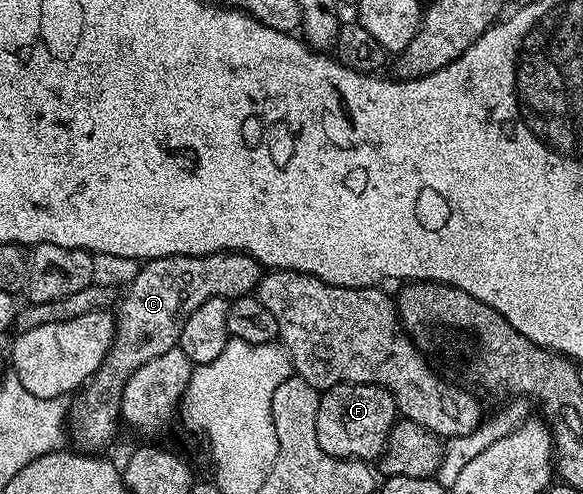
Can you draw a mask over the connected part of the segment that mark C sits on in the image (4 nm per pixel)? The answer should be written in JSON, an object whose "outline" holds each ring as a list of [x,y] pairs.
{"outline":[[[213,252],[207,256],[169,256],[147,260],[139,267],[136,278],[121,293],[116,304],[114,321],[114,341],[104,358],[104,362],[96,370],[96,374],[86,381],[84,387],[73,397],[68,408],[68,436],[74,440],[79,449],[86,454],[98,454],[114,440],[118,432],[118,424],[122,420],[122,391],[128,378],[144,362],[152,362],[152,358],[160,358],[160,354],[168,354],[168,350],[178,347],[180,330],[192,314],[192,310],[204,306],[208,298],[224,298],[236,300],[240,296],[251,295],[262,280],[264,269],[258,261],[253,260],[244,252]]]}

